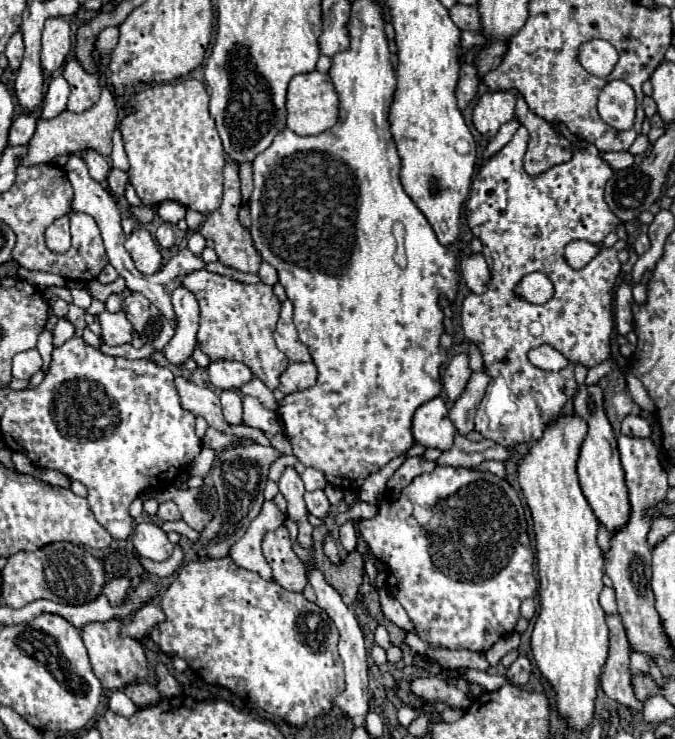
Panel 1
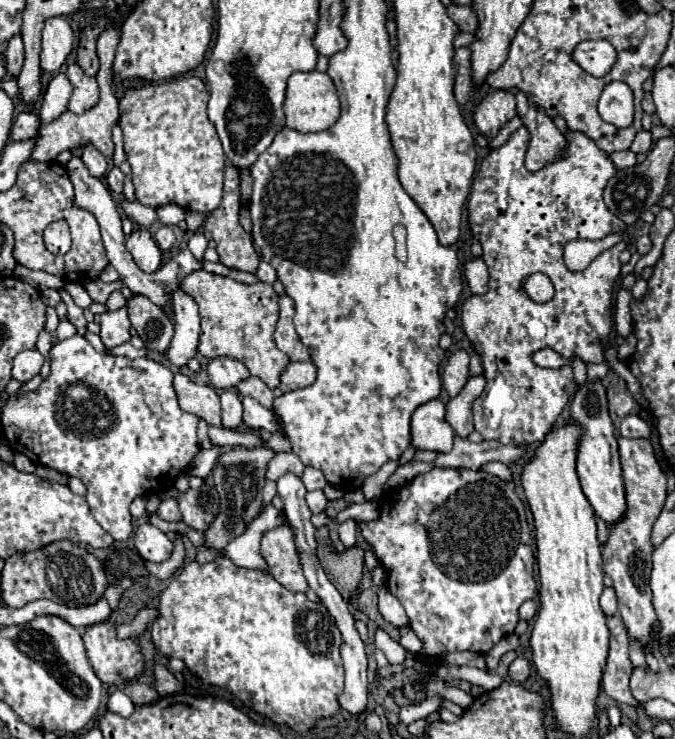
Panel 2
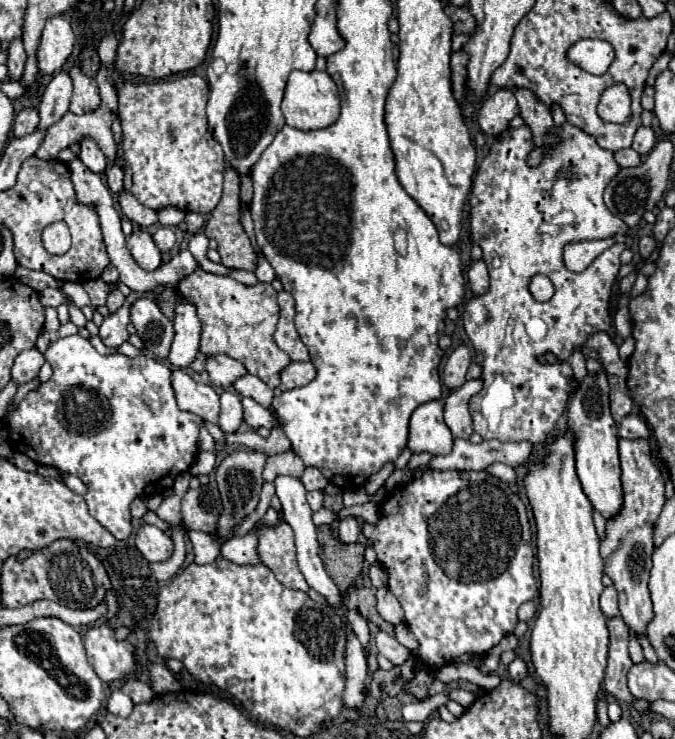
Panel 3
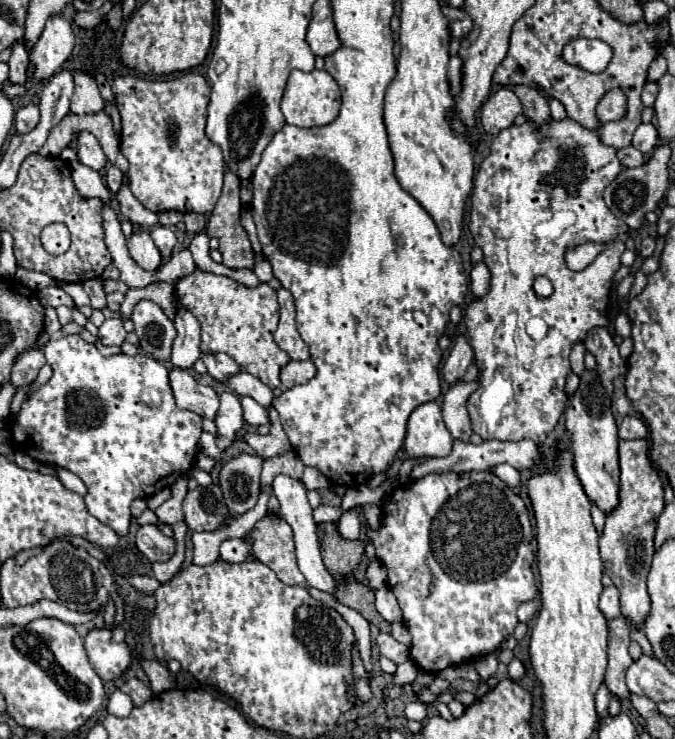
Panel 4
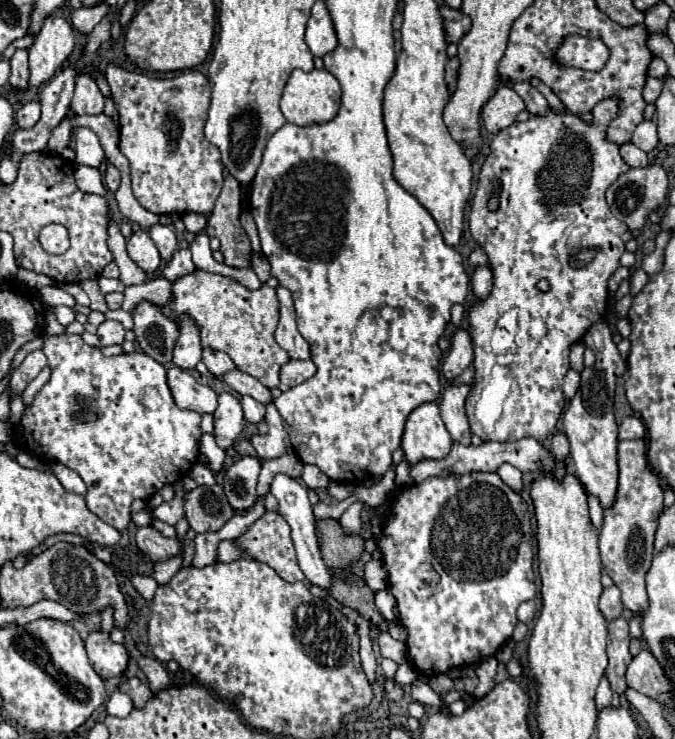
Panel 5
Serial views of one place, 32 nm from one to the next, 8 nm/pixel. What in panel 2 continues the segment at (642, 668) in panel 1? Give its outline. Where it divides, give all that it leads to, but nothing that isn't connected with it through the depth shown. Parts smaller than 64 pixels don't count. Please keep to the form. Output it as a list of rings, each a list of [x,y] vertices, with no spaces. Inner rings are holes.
[[[630,642],[630,660],[632,660],[634,668],[648,668],[646,656],[644,656],[644,652],[640,650],[640,646],[636,642]]]

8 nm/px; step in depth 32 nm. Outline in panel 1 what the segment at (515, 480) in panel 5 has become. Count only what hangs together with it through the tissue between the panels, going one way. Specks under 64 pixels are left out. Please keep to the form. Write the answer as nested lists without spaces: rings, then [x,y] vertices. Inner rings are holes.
[[[486,460],[486,462],[482,462],[480,466],[478,466],[478,470],[480,472],[492,472],[492,474],[496,474],[496,476],[506,476],[506,470],[504,470],[504,464],[502,462],[498,462],[498,460]]]

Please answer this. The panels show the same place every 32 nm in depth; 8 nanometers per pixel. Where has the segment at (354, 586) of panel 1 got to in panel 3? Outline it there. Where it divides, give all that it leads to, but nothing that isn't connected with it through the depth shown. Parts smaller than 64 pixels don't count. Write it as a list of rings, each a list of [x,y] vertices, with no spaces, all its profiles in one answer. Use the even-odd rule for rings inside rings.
[[[320,526],[318,528],[318,544],[320,544],[320,558],[324,560],[324,568],[330,576],[334,576],[334,582],[338,586],[338,590],[342,594],[346,594],[350,588],[356,586],[356,580],[362,572],[362,562],[364,562],[364,546],[360,544],[340,544],[340,552],[334,552],[336,550],[336,540],[332,538],[330,534],[330,526]]]

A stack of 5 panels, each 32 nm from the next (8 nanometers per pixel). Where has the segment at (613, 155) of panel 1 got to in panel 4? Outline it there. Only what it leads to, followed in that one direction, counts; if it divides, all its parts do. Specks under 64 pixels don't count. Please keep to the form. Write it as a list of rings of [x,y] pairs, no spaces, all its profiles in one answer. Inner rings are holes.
[[[626,146],[626,148],[622,148],[622,150],[618,152],[618,160],[620,160],[620,164],[626,166],[626,168],[642,166],[642,164],[644,164],[644,154],[638,152],[638,150],[632,148],[632,146]]]

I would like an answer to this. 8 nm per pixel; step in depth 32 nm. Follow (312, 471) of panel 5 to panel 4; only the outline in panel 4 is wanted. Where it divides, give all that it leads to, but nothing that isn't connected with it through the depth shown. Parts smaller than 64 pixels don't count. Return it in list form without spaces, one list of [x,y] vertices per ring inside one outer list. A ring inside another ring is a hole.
[[[306,466],[304,468],[304,476],[302,476],[302,482],[308,490],[322,490],[322,488],[328,488],[330,486],[330,480],[316,468],[310,468]]]

